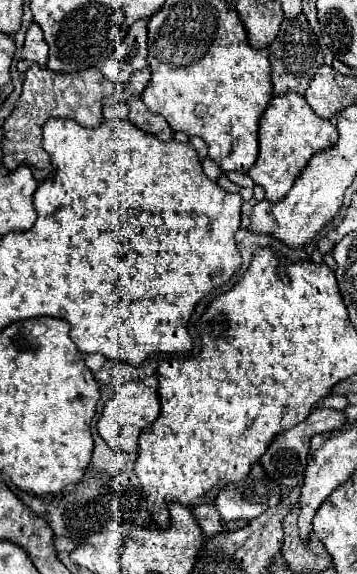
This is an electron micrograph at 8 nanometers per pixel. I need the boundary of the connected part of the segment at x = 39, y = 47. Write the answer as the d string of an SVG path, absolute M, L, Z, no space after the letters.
M33 23L27 31L25 45L23 45L23 51L21 51L21 59L17 61L17 69L19 69L19 73L25 73L35 63L45 69L47 57L49 57L49 47L43 39L43 31L39 29L39 25Z

